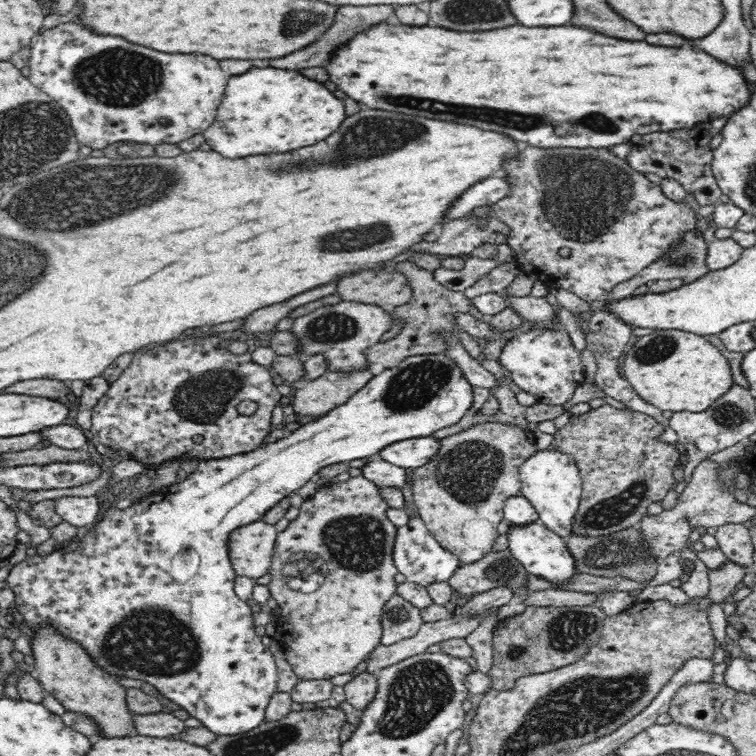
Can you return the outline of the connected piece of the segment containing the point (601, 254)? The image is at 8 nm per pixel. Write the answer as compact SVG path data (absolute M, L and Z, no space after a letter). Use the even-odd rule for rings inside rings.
M524 145L518 159L507 161L508 181L512 190L506 198L490 205L495 216L512 228L508 238L514 250L514 261L521 274L542 280L547 288L560 288L594 302L621 282L630 280L655 261L686 230L695 230L694 212L686 202L672 202L654 186L644 174L636 172L622 158L610 154L609 149L540 149ZM568 248L569 256L560 256L558 250Z

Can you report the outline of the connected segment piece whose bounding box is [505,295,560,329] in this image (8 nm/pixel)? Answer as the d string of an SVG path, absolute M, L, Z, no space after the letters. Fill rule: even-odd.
M526 295L523 297L512 296L505 298L522 315L524 321L536 321L538 328L557 329L560 326L553 326L553 322L557 319L552 307L546 301L546 297L534 297ZM542 322L542 324L539 324Z

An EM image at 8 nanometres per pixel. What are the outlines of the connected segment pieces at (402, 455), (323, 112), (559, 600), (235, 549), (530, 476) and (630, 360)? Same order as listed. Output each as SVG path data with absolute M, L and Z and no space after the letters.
M430 437L409 438L382 448L377 458L400 468L418 468L424 466L436 454L439 440Z
M252 68L246 74L228 78L226 94L216 114L216 122L212 122L212 126L204 132L204 138L212 146L212 150L220 152L222 156L230 160L246 158L246 156L260 156L260 154L280 154L280 152L306 148L328 138L332 132L336 132L336 128L342 124L344 118L346 114L344 114L342 100L334 98L322 84L302 78L290 70Z
M559 589L528 593L524 598L524 607L564 607L564 606L596 606L594 594L564 591Z
M262 520L231 530L227 551L236 575L254 580L268 574L276 535L274 525Z
M552 446L537 449L519 466L519 479L520 492L536 508L540 522L564 539L570 536L570 523L577 513L583 489L583 482L574 458Z
M654 329L651 334L638 337L622 360L622 374L644 402L673 413L702 412L734 383L728 361L720 351L706 337L683 330Z

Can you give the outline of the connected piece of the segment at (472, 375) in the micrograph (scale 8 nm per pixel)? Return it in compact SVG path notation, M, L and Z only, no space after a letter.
M446 336L448 341L448 350L446 355L452 358L460 369L464 371L466 379L470 381L472 386L477 386L490 390L496 390L500 386L498 378L492 374L492 372L483 368L480 362L476 359L472 359L470 355L464 350L463 346L459 345L455 336Z

